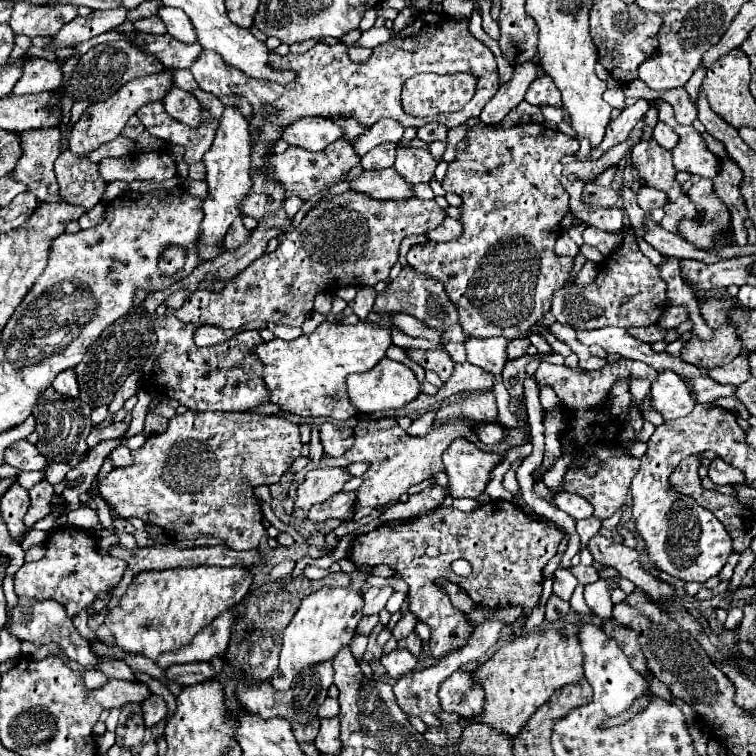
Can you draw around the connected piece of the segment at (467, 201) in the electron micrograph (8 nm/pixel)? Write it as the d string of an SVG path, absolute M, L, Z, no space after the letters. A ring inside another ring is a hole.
M476 124L472 126L470 130L466 130L466 150L456 150L456 160L452 160L448 164L448 172L446 172L446 178L442 182L442 188L446 192L456 192L460 194L462 198L462 224L464 224L464 234L454 240L454 242L446 242L446 244L438 244L438 242L426 242L426 244L416 244L410 248L410 252L406 254L406 260L408 264L416 270L416 272L422 272L422 274L430 274L434 280L440 280L448 292L448 298L452 300L452 304L456 304L456 310L458 310L458 316L460 316L460 326L462 330L468 334L468 336L478 336L478 338L490 338L490 336L504 336L506 340L514 340L514 338L526 338L528 336L528 330L532 330L534 334L540 334L546 338L546 342L552 346L554 352L562 354L562 356L568 356L570 354L570 346L560 342L548 326L538 326L538 320L542 320L542 316L550 310L550 304L552 304L552 294L568 280L568 272L572 268L572 258L560 258L554 254L554 242L556 238L560 236L560 220L562 216L568 212L568 192L560 186L560 182L552 176L552 166L556 162L560 162L564 156L570 156L570 154L576 154L578 152L578 140L576 138L570 138L558 130L550 130L546 126L540 126L540 124L516 124L516 126L510 126L510 128L504 128L504 126L486 126L486 124Z

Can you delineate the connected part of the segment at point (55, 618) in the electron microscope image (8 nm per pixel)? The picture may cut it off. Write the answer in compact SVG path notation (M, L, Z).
M20 598L18 606L12 610L12 626L10 626L10 632L12 636L20 638L20 640L28 640L28 642L34 642L34 644L48 644L48 642L54 642L58 644L64 654L78 662L80 666L98 666L100 664L100 658L90 650L90 642L84 640L76 628L72 626L72 618L66 614L64 606L58 604L56 600L42 600L42 602L36 602L36 600L24 600Z

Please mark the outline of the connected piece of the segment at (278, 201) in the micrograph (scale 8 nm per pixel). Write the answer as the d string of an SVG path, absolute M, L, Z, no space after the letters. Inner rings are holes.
M420 12L412 24L402 28L400 32L394 32L392 38L384 44L378 44L364 64L356 64L348 58L346 44L338 42L334 46L318 42L304 54L270 54L270 64L274 68L292 68L296 70L298 78L296 84L284 86L267 80L256 80L249 77L238 68L232 68L226 64L218 52L202 50L200 60L192 66L192 74L202 90L210 94L238 94L245 97L253 107L250 130L260 130L260 138L252 138L252 192L242 202L242 212L260 218L266 212L274 212L284 202L284 188L280 184L274 184L272 180L258 176L256 168L262 164L262 156L270 152L270 146L280 138L282 126L292 124L292 120L298 120L302 116L354 116L364 126L372 126L380 118L396 118L404 126L424 126L430 122L430 118L414 118L408 116L400 106L400 90L402 84L420 74L420 72L436 72L436 74L454 74L454 72L472 72L476 76L476 94L474 98L454 114L440 114L434 120L454 128L466 124L470 118L478 118L484 104L496 94L498 82L498 70L496 70L496 58L490 52L490 48L474 38L468 30L470 18L456 20L446 14L436 12ZM264 106L274 106L274 112L266 114Z

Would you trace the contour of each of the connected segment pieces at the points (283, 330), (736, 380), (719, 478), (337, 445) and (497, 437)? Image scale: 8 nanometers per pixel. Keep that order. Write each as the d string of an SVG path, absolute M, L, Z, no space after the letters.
M268 324L268 328L274 332L274 336L284 338L284 340L294 340L302 334L300 328L292 328L292 326L276 326L276 324Z
M744 354L736 356L730 364L722 366L722 368L710 370L710 376L712 376L716 382L720 382L720 384L734 384L734 386L740 386L742 382L746 382L746 380L752 376L748 356L744 356Z
M714 458L712 464L708 466L708 478L714 484L740 484L742 474L736 468L732 468L730 464L726 464L724 460Z
M324 422L320 426L320 442L324 446L324 452L328 456L342 456L346 450L354 444L354 428L350 426L338 426L332 422Z
M478 424L476 432L484 444L494 444L494 442L500 442L504 438L500 424Z

